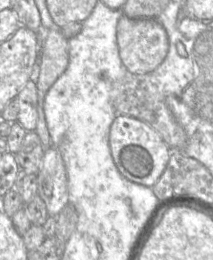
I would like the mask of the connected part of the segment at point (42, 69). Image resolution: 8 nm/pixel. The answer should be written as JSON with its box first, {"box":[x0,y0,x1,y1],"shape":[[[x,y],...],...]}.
{"box":[35,29,69,152],"shape":[[[61,29],[47,30],[45,43],[41,48],[38,66],[36,65],[37,124],[35,132],[39,136],[44,152],[52,145],[45,114],[44,98],[48,89],[63,74],[69,63],[69,45]]]}

